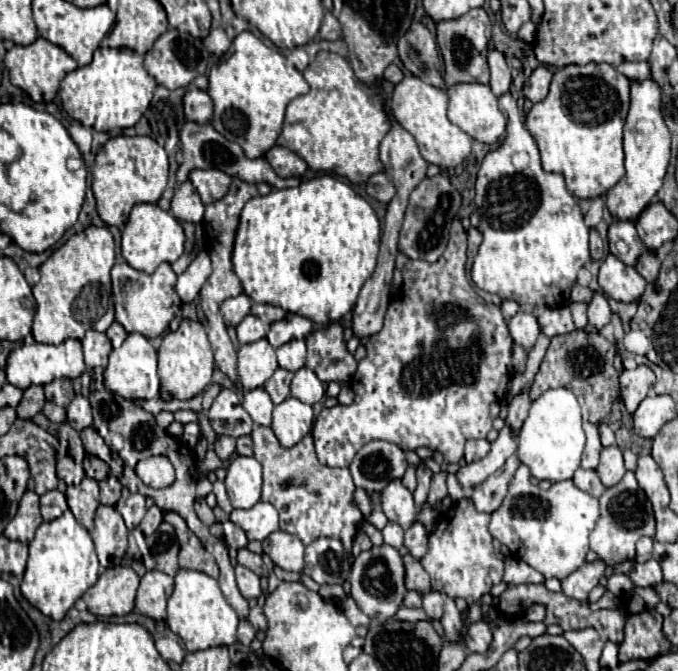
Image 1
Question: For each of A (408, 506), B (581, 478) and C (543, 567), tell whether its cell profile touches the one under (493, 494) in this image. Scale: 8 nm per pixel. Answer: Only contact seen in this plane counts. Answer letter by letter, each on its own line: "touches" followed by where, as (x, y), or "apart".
A: apart
B: apart
C: touches (507, 488)

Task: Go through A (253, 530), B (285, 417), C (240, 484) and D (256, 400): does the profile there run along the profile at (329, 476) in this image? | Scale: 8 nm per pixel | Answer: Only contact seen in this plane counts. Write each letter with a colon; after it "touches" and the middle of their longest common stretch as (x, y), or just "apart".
A: touches (275, 510)
B: touches (281, 444)
C: touches (262, 474)
D: touches (262, 425)

